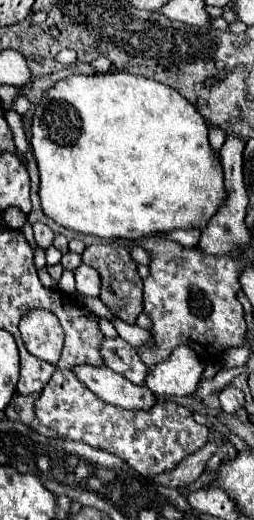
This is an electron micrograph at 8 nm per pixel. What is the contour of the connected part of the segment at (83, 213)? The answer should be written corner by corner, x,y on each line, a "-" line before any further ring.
106,72
96,76
70,76
66,80
56,82
54,88
50,88
44,98
36,104
34,116
32,116
32,150
34,158
38,162
40,170
40,202
42,210
60,226
92,234
98,238
126,238
136,240
150,234
166,234
178,228
190,230
204,230
210,216
214,216
220,206
226,204
226,188
224,188
224,172
222,172
222,160
220,154
210,146
208,142
208,126
202,114
174,88
166,84
158,84
144,76
134,76
128,72

